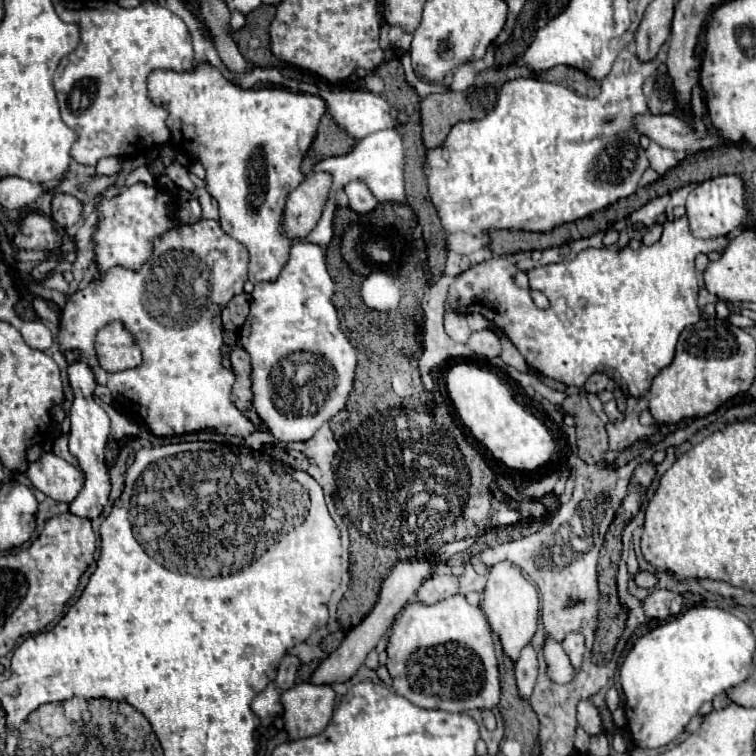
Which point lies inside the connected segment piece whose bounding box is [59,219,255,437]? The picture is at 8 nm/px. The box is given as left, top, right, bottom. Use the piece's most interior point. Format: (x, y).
(172, 307)

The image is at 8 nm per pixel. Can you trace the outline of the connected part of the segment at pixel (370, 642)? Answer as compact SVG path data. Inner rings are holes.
M399 561L391 575L383 581L383 587L381 587L381 593L379 593L379 599L375 603L375 607L371 609L371 613L355 627L351 627L351 631L347 633L345 641L317 667L317 671L313 673L311 677L311 683L315 685L331 685L331 683L341 683L341 681L349 681L355 671L363 665L367 653L371 649L375 649L375 645L379 643L379 639L385 635L385 631L389 629L389 625L393 623L395 619L395 613L399 613L407 601L413 599L413 595L417 593L421 581L435 569L435 565L427 565L423 561L417 561L417 563L411 563L411 561Z

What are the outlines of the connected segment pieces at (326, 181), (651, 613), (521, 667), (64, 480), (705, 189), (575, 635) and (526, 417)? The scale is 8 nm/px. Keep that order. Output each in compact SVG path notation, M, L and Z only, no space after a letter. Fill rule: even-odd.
M325 171L311 173L295 191L291 191L285 205L285 233L295 237L307 237L309 231L321 219L327 195L331 189L331 175Z
M653 589L649 597L643 601L645 615L655 619L667 619L669 615L677 615L681 607L683 607L683 597L667 589Z
M525 645L521 649L519 659L515 661L515 679L519 695L523 695L523 699L529 697L529 687L533 687L535 677L537 677L537 653L533 651L531 645Z
M43 453L39 459L31 461L27 477L33 487L63 503L71 503L79 495L85 481L77 467L53 453Z
M719 175L713 179L707 179L699 183L687 197L687 217L691 223L691 231L699 235L701 239L729 235L735 231L745 219L745 181L739 175Z
M571 631L565 635L565 639L561 641L565 653L569 655L571 659L571 665L573 665L573 673L579 671L581 663L583 663L583 653L585 653L585 637L581 631Z
M463 362L453 365L445 375L449 399L461 419L461 423L471 431L471 435L481 441L487 451L517 471L535 471L555 457L555 439L547 425L535 417L523 403L519 403L511 387L493 371Z

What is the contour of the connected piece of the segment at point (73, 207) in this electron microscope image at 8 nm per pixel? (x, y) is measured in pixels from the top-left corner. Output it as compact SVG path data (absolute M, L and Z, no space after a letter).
M53 195L53 221L57 225L73 225L83 211L83 203L73 195Z

